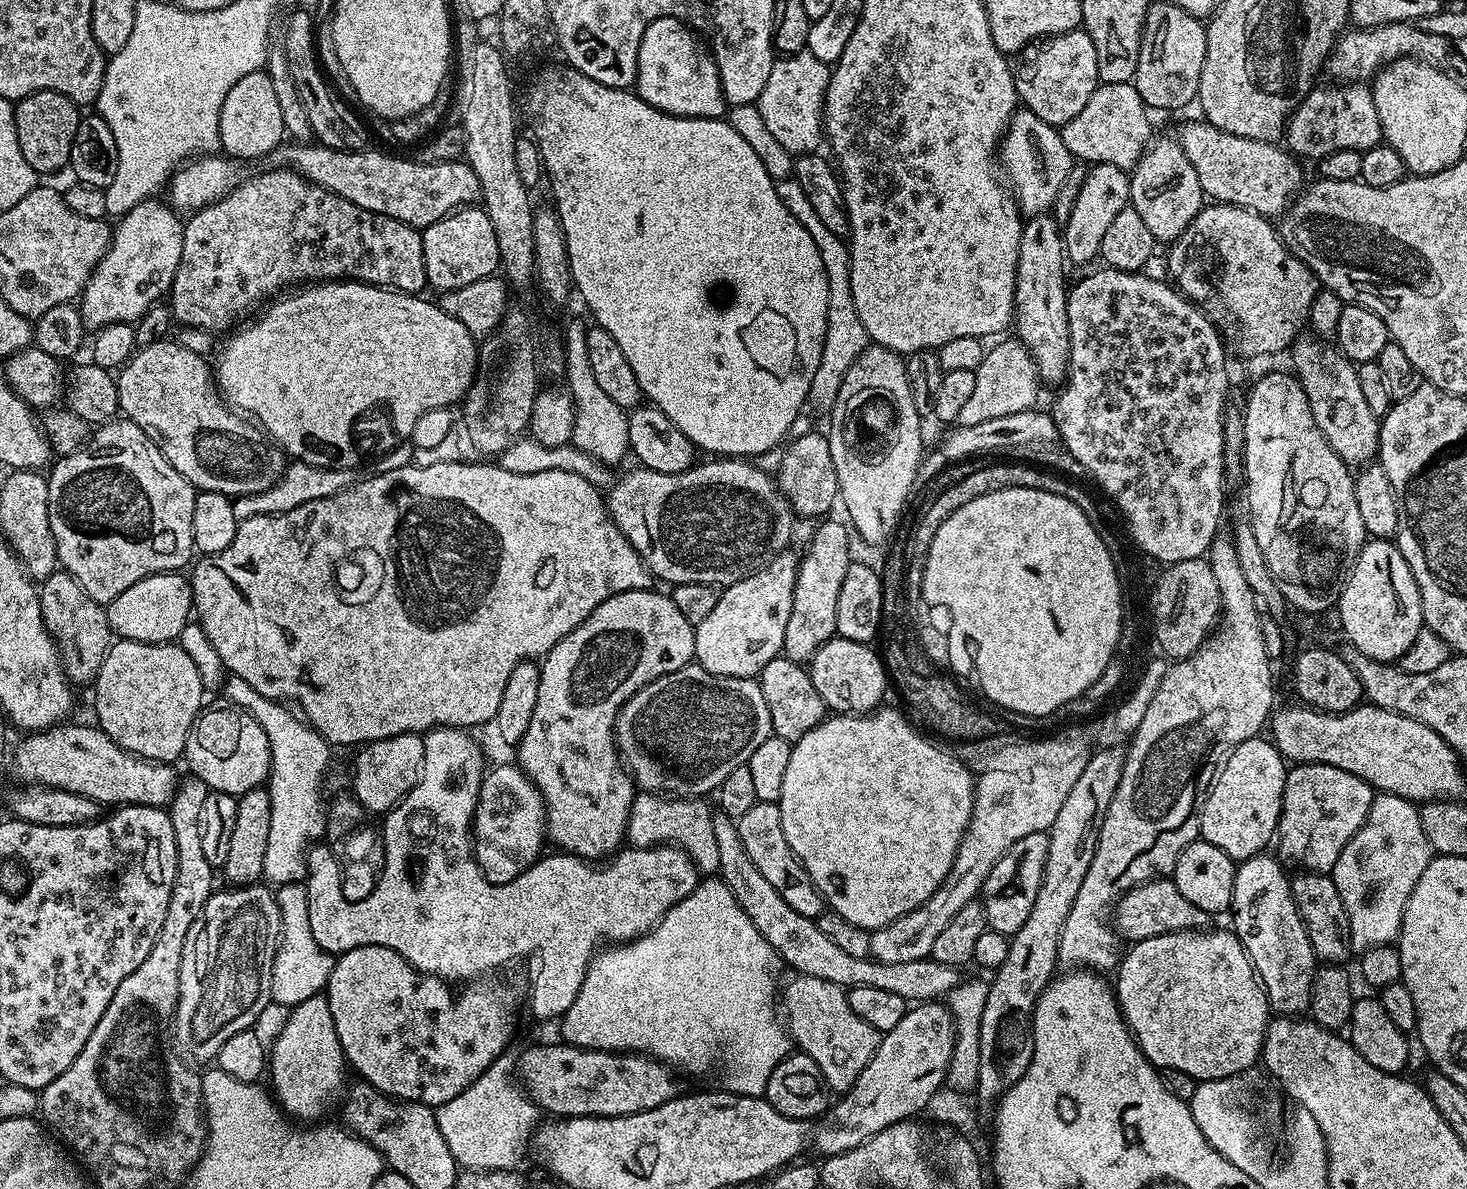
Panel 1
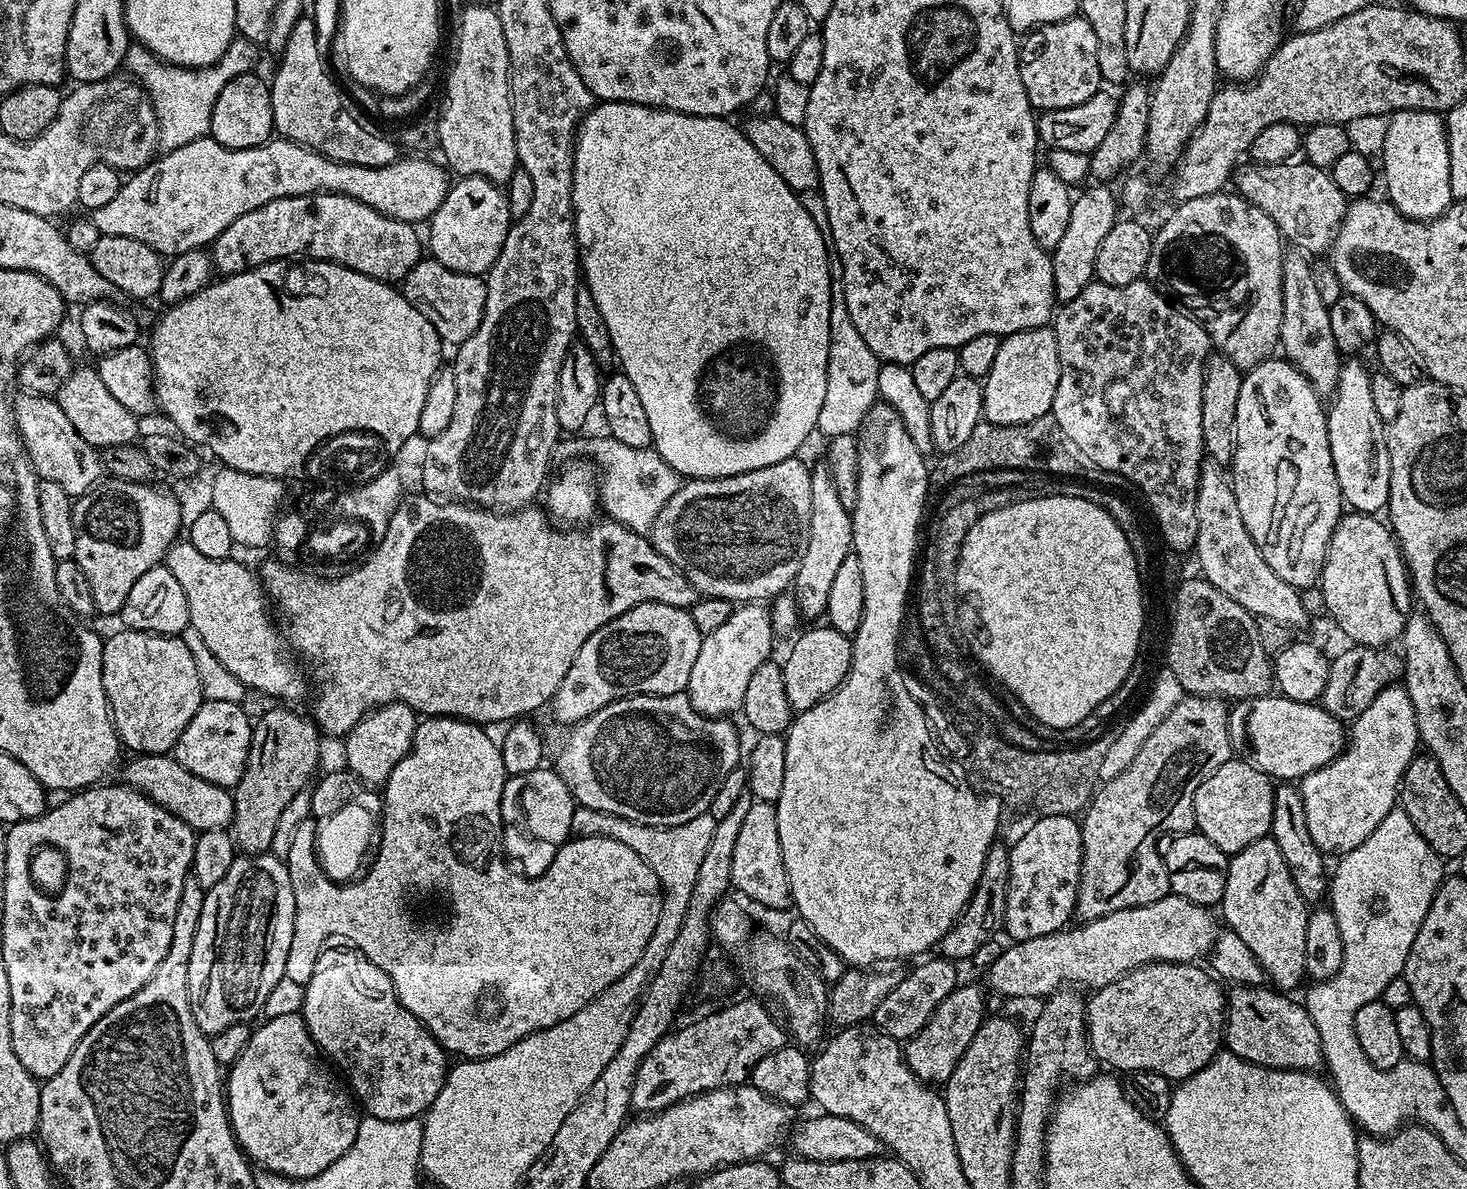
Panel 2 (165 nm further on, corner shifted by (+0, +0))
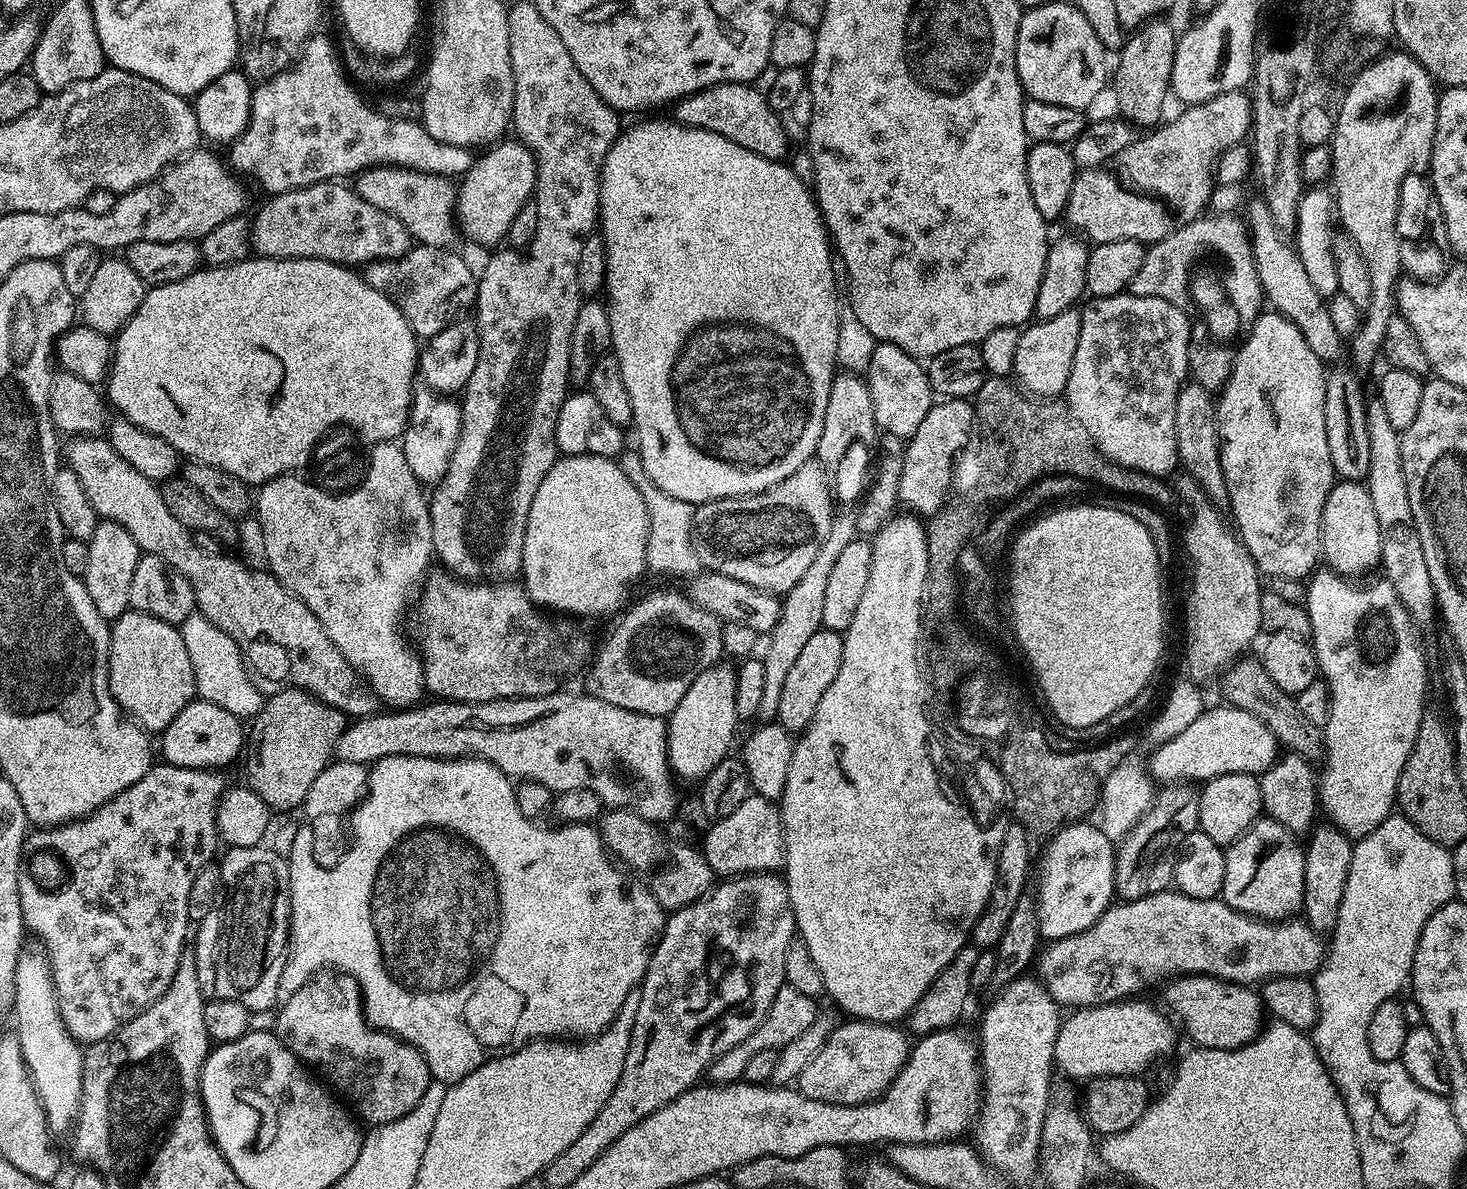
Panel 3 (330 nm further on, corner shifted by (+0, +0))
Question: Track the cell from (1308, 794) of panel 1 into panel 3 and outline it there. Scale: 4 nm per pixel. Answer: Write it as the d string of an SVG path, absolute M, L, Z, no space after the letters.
M1331 570L1317 571L1306 584L1306 609L1312 627L1310 643L1312 649L1316 651L1316 666L1319 675L1325 684L1331 697L1331 704L1328 707L1328 721L1324 724L1324 747L1326 749L1326 759L1323 761L1324 773L1321 771L1318 776L1318 804L1327 819L1338 830L1342 830L1353 841L1361 840L1370 830L1374 830L1393 811L1396 804L1396 791L1398 790L1398 778L1402 774L1402 766L1406 766L1406 758L1410 758L1410 750L1414 746L1414 738L1418 738L1418 726L1422 722L1426 711L1424 705L1424 695L1428 692L1428 664L1424 661L1424 648L1420 645L1420 640L1416 637L1417 625L1413 624L1406 606L1398 598L1394 586L1383 578L1372 580L1369 584L1364 582L1350 582L1349 577L1342 576L1338 572Z

